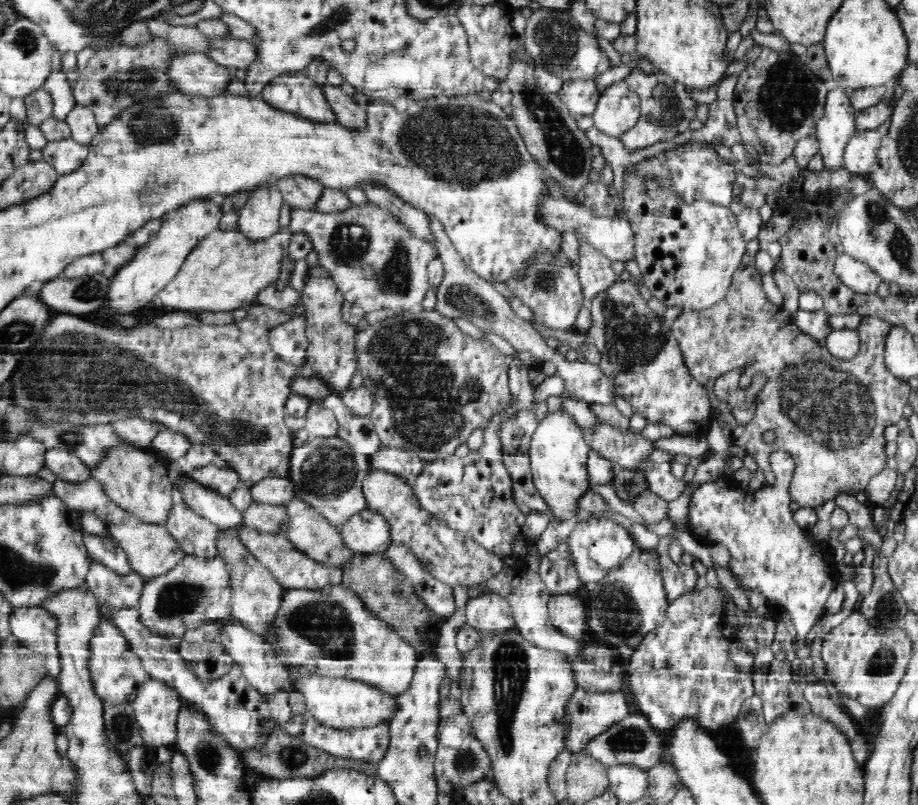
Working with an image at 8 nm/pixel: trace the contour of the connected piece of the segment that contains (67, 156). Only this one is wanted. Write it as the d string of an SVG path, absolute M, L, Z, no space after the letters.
M72 138L54 142L48 140L41 151L43 152L42 160L51 164L59 176L64 176L85 163L89 145L78 144Z

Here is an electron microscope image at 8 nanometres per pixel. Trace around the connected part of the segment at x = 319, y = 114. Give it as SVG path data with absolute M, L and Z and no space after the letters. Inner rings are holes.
M305 73L278 76L264 88L260 98L274 108L320 124L338 122L323 88L307 78Z

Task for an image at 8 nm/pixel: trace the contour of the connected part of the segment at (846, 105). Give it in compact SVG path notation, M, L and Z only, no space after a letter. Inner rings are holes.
M841 87L827 92L824 116L817 122L815 137L823 158L824 169L834 172L843 168L845 146L857 130L857 111Z

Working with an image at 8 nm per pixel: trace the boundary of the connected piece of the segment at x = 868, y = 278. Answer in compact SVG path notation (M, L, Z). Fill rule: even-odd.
M842 253L835 260L835 275L854 292L876 293L883 280L867 264Z

